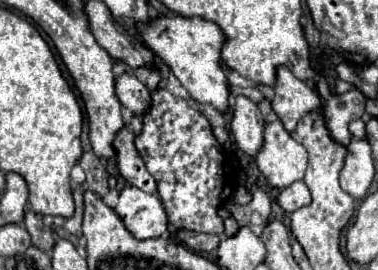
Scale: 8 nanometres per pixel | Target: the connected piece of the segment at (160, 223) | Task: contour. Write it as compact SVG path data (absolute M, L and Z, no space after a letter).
M126 186L120 192L120 200L114 210L138 240L160 238L168 228L168 216L160 198L156 194L142 192L136 186Z

